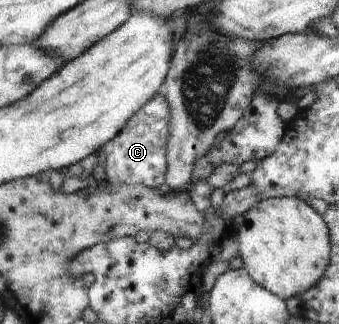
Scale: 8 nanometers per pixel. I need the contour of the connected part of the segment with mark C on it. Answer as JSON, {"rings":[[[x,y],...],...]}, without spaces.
{"rings":[[[158,93],[138,113],[132,114],[122,130],[104,145],[107,182],[124,185],[144,185],[154,189],[167,181],[167,147],[171,136],[168,122],[171,110],[164,95]]]}

